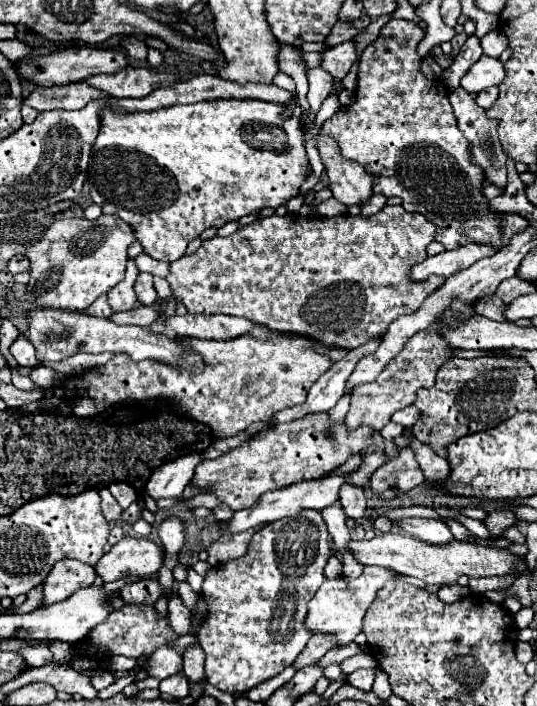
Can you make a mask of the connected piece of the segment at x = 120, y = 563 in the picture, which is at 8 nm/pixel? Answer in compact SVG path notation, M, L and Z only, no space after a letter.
M124 537L94 567L104 581L118 581L128 575L152 575L164 561L164 549L148 537Z

